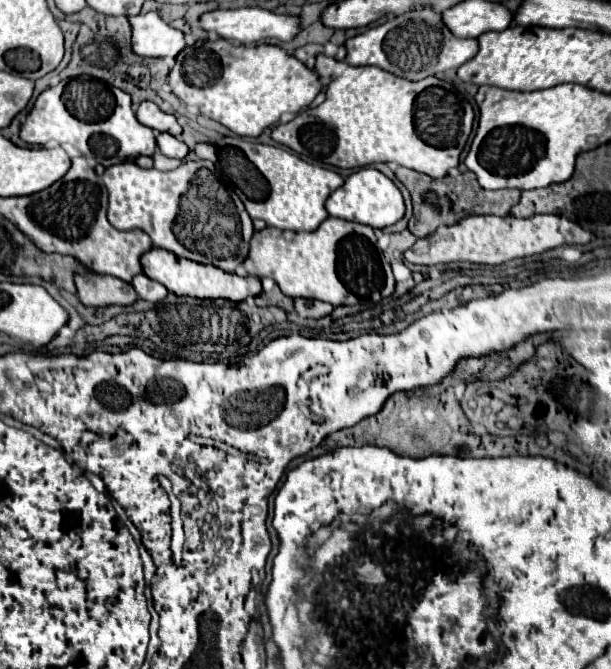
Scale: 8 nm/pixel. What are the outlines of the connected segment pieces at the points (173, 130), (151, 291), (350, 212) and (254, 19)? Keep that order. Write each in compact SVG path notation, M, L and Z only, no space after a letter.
M142 102L136 116L138 116L140 124L144 124L144 126L148 126L152 130L168 132L168 134L172 134L176 138L180 138L180 134L182 134L182 128L180 128L176 116L162 112L154 102Z
M146 274L134 276L132 286L134 286L134 290L138 292L138 296L140 296L142 300L148 300L148 302L160 302L160 300L164 300L166 294L168 294L168 290L166 290L162 284L146 278Z
M362 168L354 172L352 176L348 176L342 188L332 192L332 196L326 202L326 210L334 218L354 220L372 228L386 228L386 226L396 224L404 216L406 206L404 206L404 198L398 186L388 176L384 176L376 168Z
M238 8L238 10L214 10L200 16L200 24L204 30L212 30L226 40L236 40L240 44L254 44L264 38L282 38L284 42L292 40L300 32L300 18L296 16L280 16L268 12L264 8Z

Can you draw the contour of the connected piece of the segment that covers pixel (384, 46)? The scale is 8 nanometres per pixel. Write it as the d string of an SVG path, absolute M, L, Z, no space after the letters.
M430 6L390 18L380 26L374 26L354 38L348 38L344 46L348 50L348 64L378 66L406 80L422 80L428 76L436 76L444 70L456 70L464 62L472 60L478 52L476 38L456 38L446 28L446 24L442 24L442 14L434 12Z

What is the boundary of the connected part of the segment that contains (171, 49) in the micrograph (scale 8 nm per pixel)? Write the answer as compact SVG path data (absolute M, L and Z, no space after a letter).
M156 12L128 18L132 24L132 48L140 56L176 58L186 46L184 34L168 26Z

